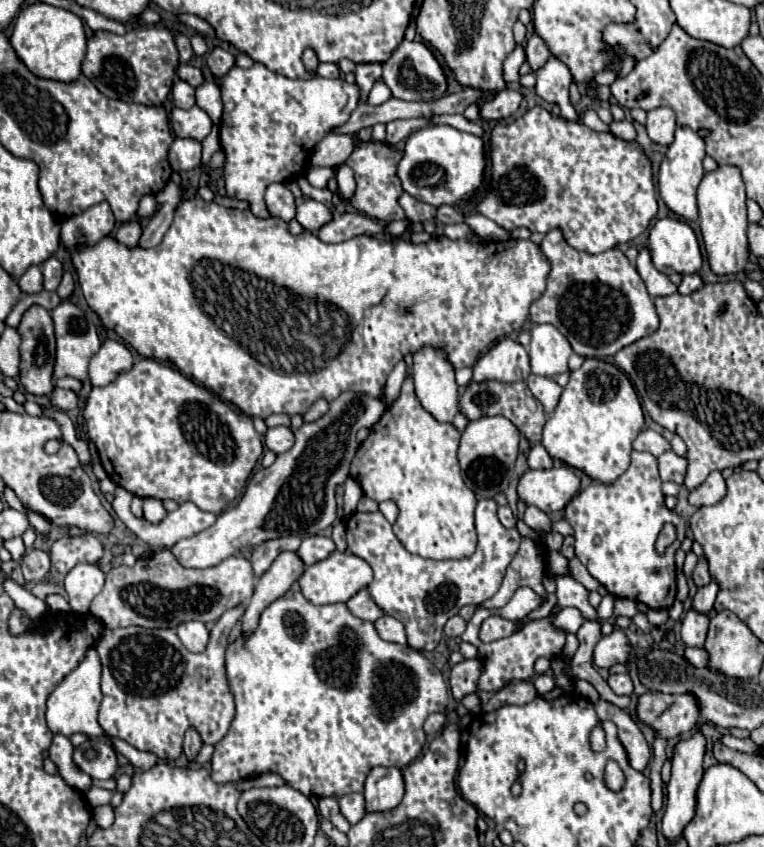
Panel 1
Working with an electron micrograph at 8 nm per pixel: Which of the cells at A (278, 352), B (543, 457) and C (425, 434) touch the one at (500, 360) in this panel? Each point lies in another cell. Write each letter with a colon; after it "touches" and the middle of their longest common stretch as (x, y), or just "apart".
A: touches (490, 347)
B: apart
C: apart

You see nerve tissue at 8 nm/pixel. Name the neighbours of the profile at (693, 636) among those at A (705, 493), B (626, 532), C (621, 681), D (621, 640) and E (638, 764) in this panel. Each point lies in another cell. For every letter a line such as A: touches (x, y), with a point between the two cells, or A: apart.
A: apart
B: apart
C: apart
D: apart
E: apart

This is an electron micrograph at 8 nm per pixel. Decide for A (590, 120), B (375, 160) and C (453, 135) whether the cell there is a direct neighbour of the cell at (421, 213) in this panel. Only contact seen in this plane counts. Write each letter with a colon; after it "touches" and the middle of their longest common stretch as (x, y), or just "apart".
A: apart
B: touches (401, 207)
C: touches (419, 199)

